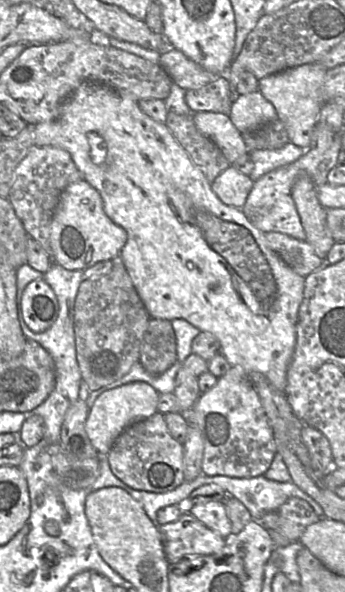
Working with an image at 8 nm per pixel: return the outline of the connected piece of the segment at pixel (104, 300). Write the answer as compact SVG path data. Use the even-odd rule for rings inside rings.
M124 263L99 278L83 279L75 300L74 333L78 366L91 391L120 379L138 361L153 377L178 363L171 321L151 318Z

